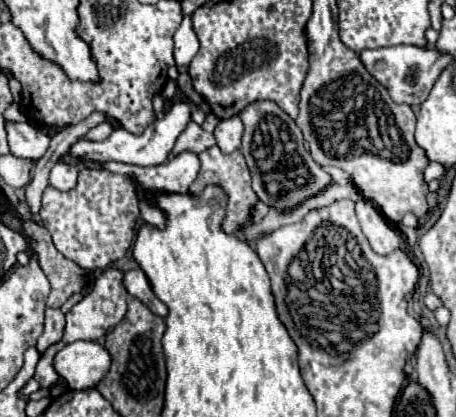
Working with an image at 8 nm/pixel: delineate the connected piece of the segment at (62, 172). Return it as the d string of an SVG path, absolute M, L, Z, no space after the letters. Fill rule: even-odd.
M56 162L52 172L50 172L50 186L54 186L56 190L62 190L62 192L68 192L76 186L76 180L78 180L78 168L76 166L70 166L66 162Z

